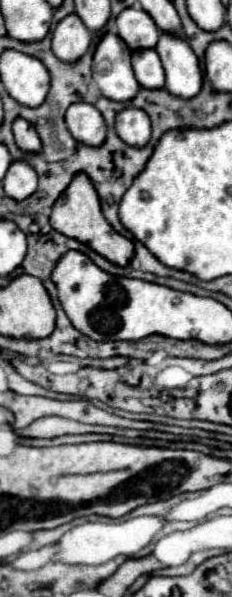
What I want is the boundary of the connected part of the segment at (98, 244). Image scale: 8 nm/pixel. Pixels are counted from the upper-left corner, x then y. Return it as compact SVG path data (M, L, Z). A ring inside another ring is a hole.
M78 173L72 183L68 185L68 189L58 197L58 201L54 203L52 207L52 213L50 213L50 225L58 231L58 233L64 233L66 237L72 237L80 243L86 243L92 251L96 251L98 255L106 257L110 263L114 265L120 265L120 267L126 267L130 263L130 259L134 257L134 245L132 241L128 241L126 237L118 235L110 223L104 219L102 215L102 209L100 209L100 199L98 199L98 193L92 185L92 181L84 175L84 173Z

